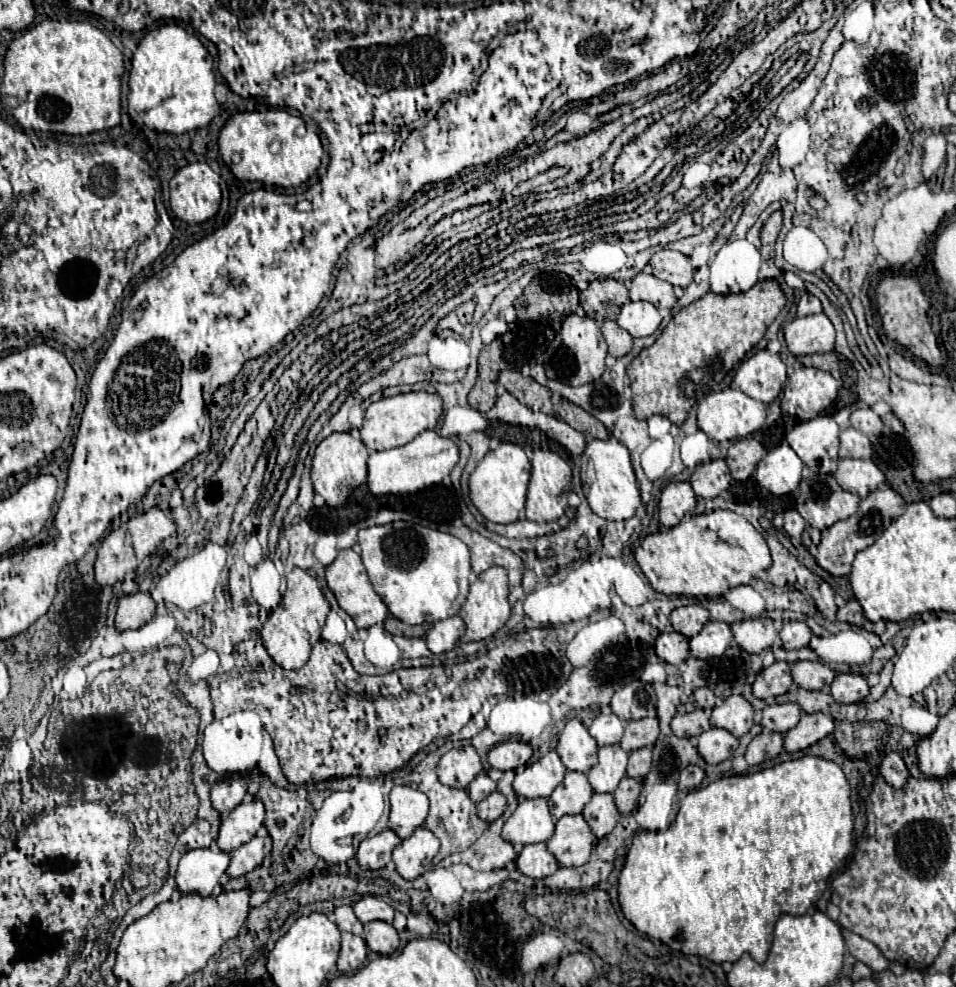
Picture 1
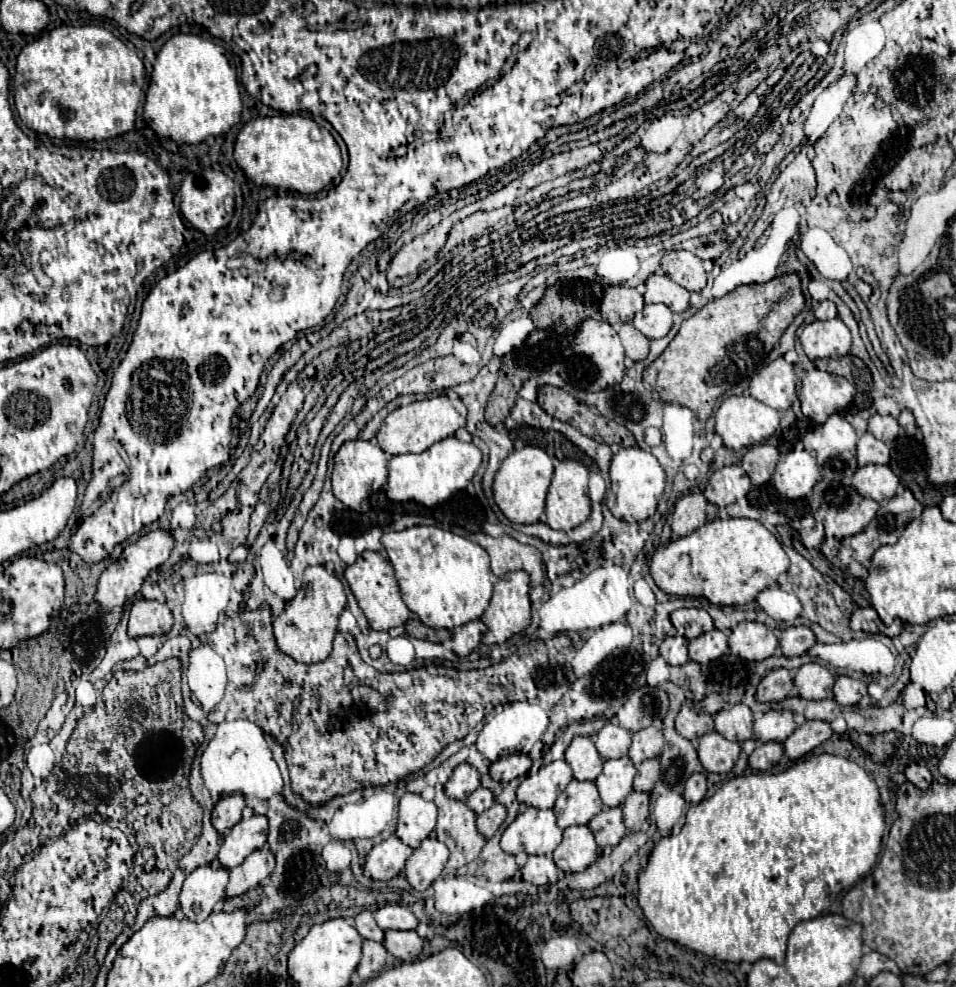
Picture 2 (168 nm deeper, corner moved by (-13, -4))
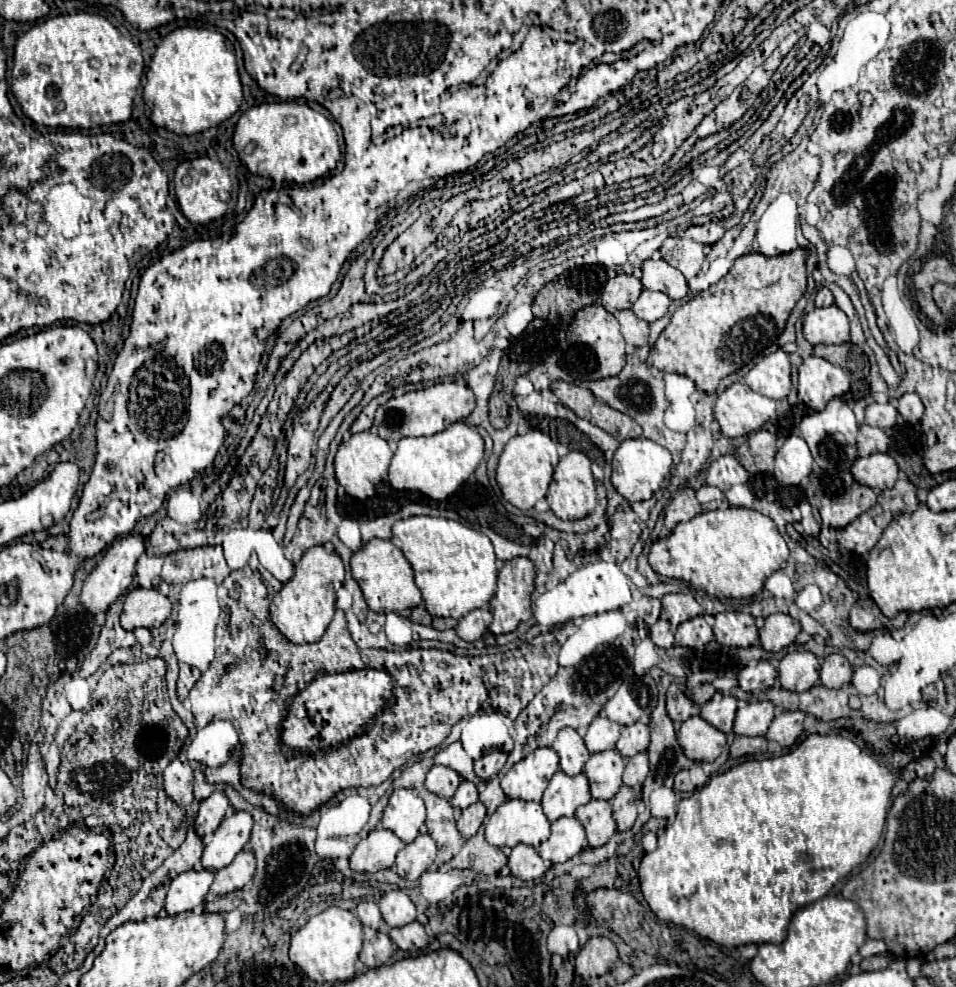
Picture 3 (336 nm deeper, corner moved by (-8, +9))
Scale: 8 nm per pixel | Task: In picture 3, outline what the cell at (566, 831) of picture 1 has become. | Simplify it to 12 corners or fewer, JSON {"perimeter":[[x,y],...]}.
{"perimeter":[[576,816],[552,822],[538,854],[552,864],[588,848]]}

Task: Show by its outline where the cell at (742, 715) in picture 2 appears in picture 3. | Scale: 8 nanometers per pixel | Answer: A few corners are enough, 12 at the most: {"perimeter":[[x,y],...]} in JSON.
{"perimeter":[[716,694],[700,716],[720,732],[734,728],[738,700]]}

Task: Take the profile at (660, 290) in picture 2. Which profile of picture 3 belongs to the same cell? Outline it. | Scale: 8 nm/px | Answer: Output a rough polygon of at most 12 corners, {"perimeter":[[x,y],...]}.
{"perimeter":[[664,260],[642,264],[642,286],[672,300],[688,292],[680,270]]}

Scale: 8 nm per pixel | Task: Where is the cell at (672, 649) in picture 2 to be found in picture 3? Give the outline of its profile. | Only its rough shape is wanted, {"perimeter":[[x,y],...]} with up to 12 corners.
{"perimeter":[[659,619],[650,628],[658,648],[672,648],[674,630],[668,620]]}

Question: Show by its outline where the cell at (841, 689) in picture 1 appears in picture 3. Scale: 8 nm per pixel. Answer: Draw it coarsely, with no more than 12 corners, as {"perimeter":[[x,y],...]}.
{"perimeter":[[842,654],[822,662],[820,682],[842,688],[852,682],[852,666]]}

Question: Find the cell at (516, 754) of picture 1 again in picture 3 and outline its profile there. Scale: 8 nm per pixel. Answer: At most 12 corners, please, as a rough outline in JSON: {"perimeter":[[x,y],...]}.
{"perimeter":[[492,750],[474,762],[480,778],[496,776],[504,768],[508,754]]}

